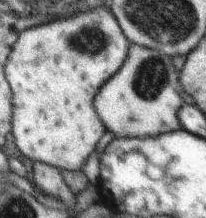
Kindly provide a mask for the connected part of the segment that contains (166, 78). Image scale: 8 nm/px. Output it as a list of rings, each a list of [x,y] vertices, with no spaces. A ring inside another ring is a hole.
[[[131,44],[122,68],[95,95],[95,109],[114,137],[152,138],[182,129],[178,111],[189,101],[182,96],[181,91],[180,71],[173,64],[173,57],[148,47]]]

